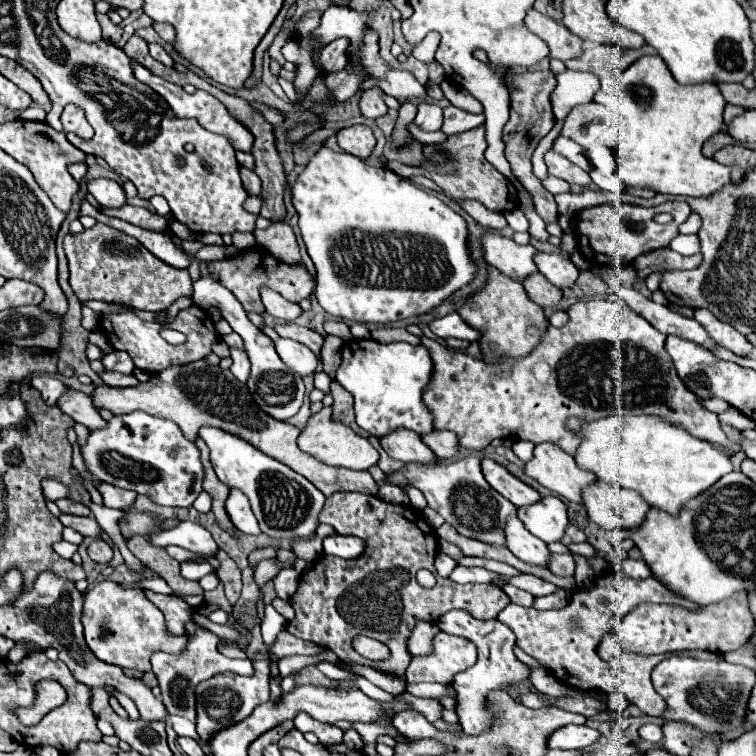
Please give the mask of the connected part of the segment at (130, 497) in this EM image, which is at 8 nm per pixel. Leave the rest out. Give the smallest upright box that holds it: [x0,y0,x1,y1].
[97,482,137,510]

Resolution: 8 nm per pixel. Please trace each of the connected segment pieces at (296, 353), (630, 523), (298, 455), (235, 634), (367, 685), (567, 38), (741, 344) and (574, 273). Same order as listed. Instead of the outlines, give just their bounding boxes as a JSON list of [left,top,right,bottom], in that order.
[[275,338,317,376],[583,480,649,530],[93,360,377,496],[191,610,242,641],[356,677,396,702],[525,8,583,62],[695,308,753,356],[535,252,579,288]]

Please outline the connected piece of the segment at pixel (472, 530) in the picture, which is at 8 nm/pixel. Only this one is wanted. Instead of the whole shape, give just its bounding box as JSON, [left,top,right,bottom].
[385,454,515,544]

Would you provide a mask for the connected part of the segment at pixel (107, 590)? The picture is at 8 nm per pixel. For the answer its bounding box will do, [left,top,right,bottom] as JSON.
[81,580,185,672]

